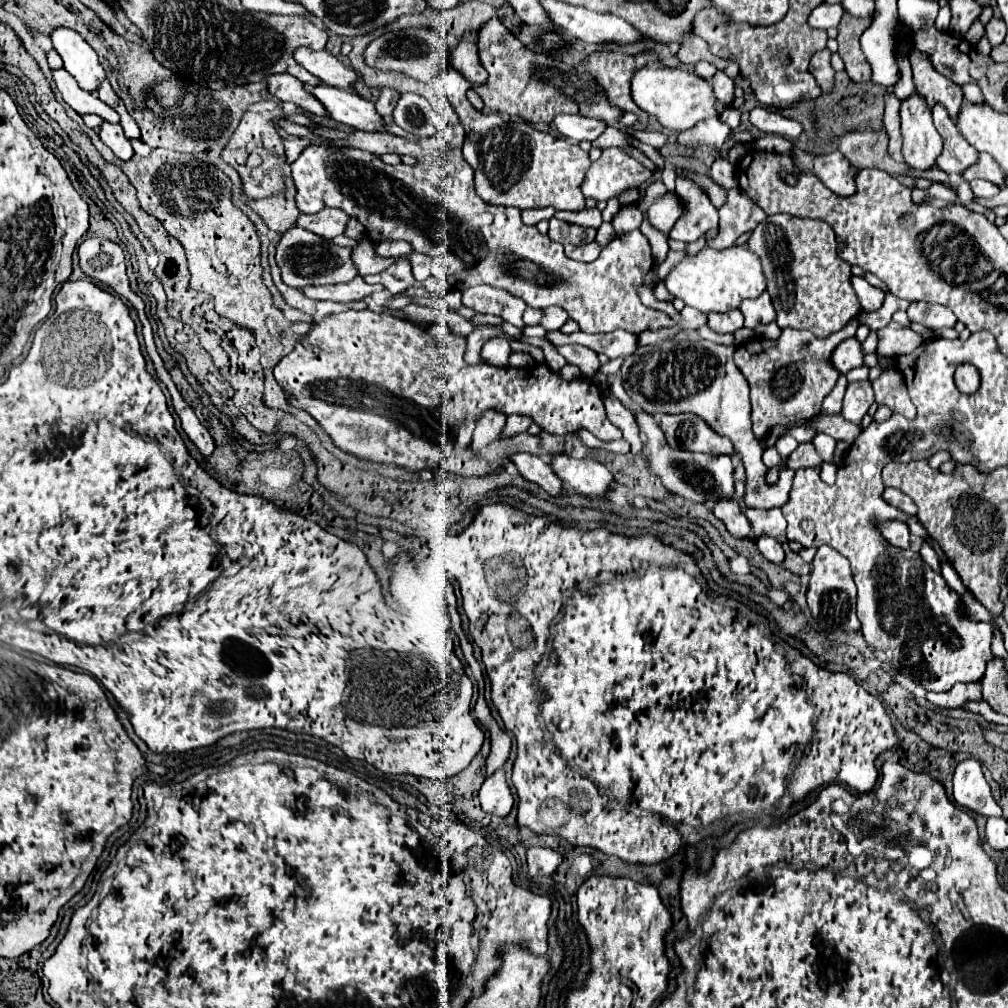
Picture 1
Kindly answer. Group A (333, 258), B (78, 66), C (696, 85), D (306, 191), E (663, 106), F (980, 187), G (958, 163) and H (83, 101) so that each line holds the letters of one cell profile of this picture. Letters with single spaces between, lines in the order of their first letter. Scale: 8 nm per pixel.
A
B
C E
D
F
G
H

